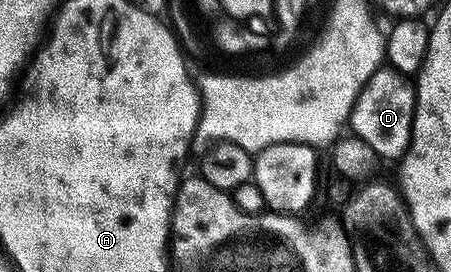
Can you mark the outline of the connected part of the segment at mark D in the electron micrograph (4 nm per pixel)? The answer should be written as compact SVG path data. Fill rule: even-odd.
M391 68L376 70L361 89L361 95L349 114L348 125L351 130L353 126L352 133L381 158L404 158L409 141L413 138L413 112L417 109L417 95L414 87L405 82L408 81Z

